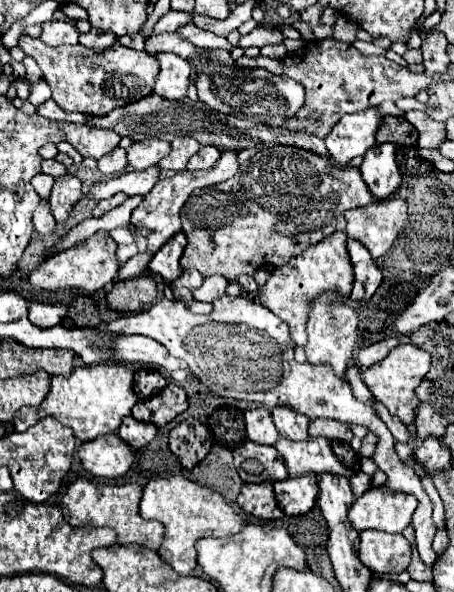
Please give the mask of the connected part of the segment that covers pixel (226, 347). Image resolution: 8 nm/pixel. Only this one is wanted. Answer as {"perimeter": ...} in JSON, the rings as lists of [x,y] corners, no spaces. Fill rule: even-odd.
{"perimeter":[[[221,296],[215,300],[215,308],[207,316],[193,314],[183,302],[161,298],[151,310],[137,312],[131,316],[119,318],[119,328],[109,326],[117,334],[143,334],[161,342],[169,354],[183,358],[193,374],[215,394],[223,398],[233,398],[249,402],[253,406],[265,406],[267,410],[275,406],[289,406],[291,410],[313,418],[331,418],[345,424],[367,426],[378,437],[373,462],[387,474],[387,486],[395,492],[413,494],[419,500],[419,506],[413,514],[411,526],[415,528],[415,544],[421,554],[421,560],[427,566],[433,566],[437,556],[431,548],[435,536],[435,524],[431,520],[431,500],[423,490],[423,484],[415,470],[403,464],[393,448],[393,436],[377,412],[353,398],[349,384],[333,374],[331,366],[311,366],[309,362],[295,362],[293,342],[287,330],[287,324],[271,314],[265,306],[249,298],[231,298]]]}

